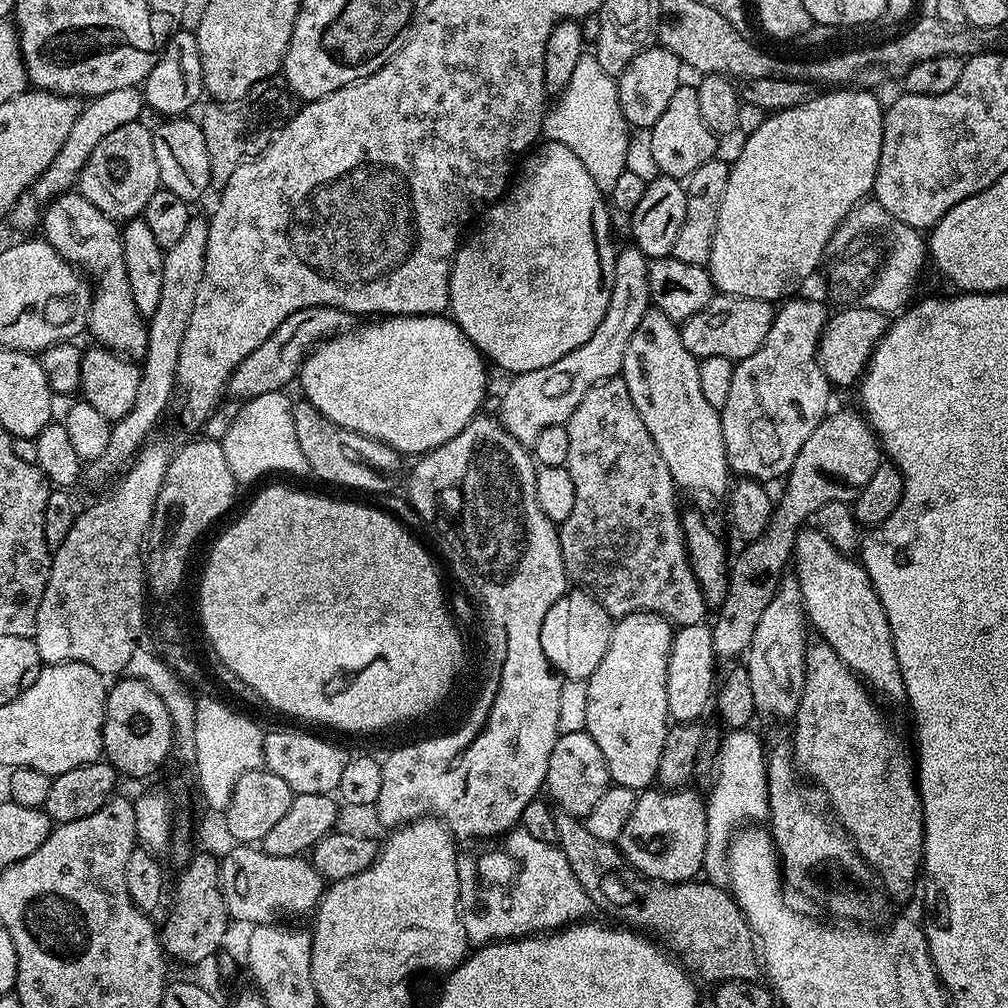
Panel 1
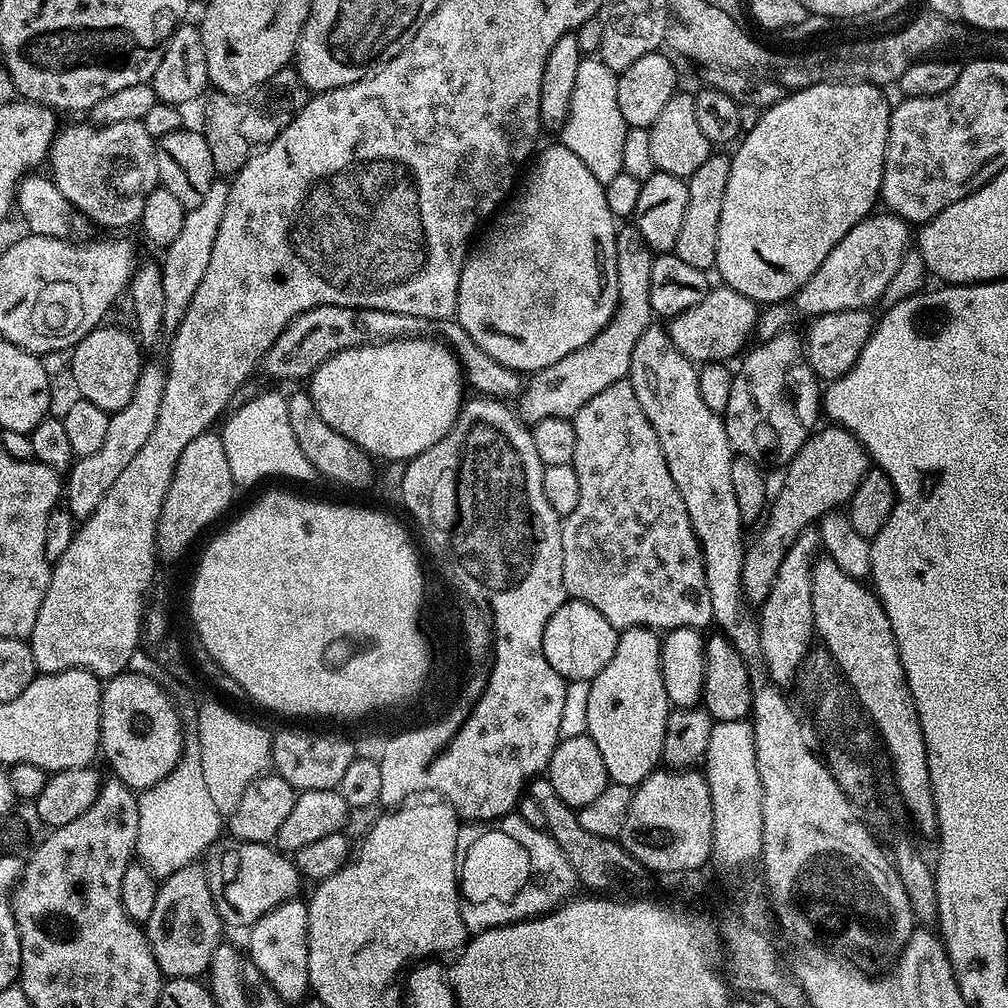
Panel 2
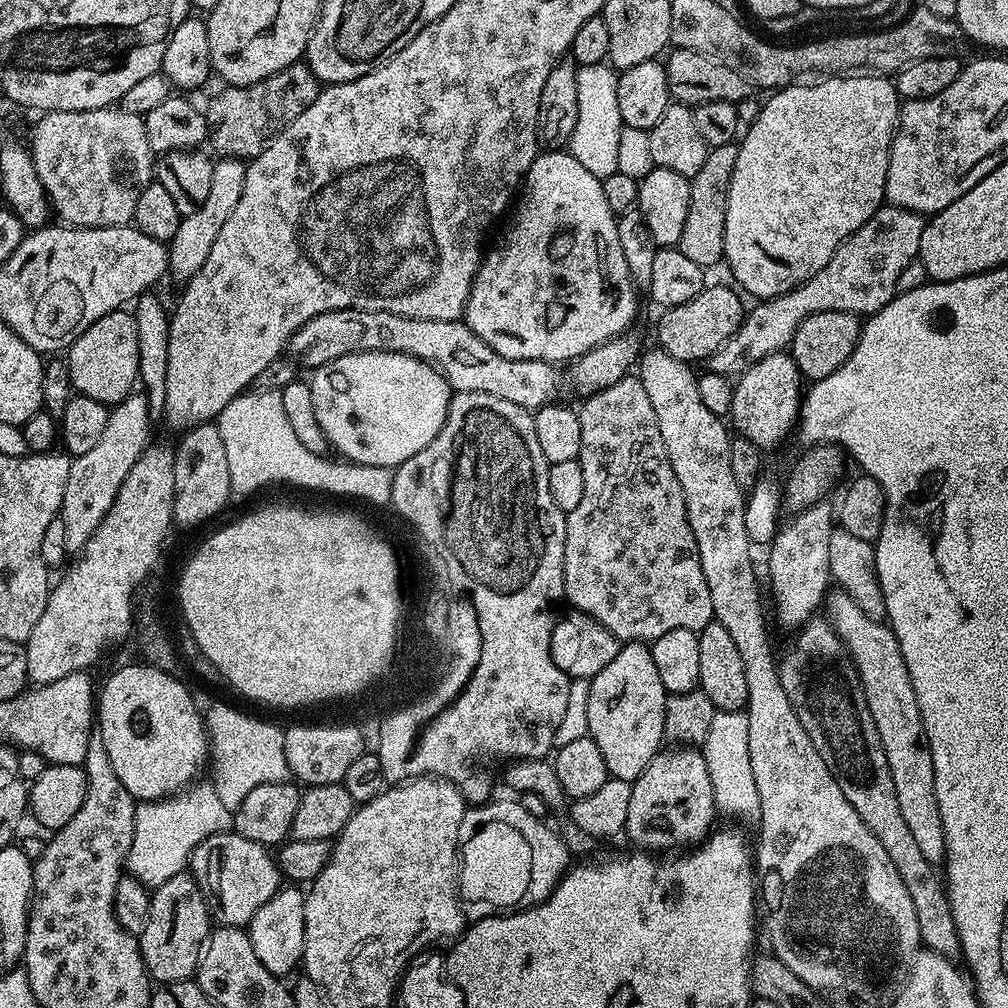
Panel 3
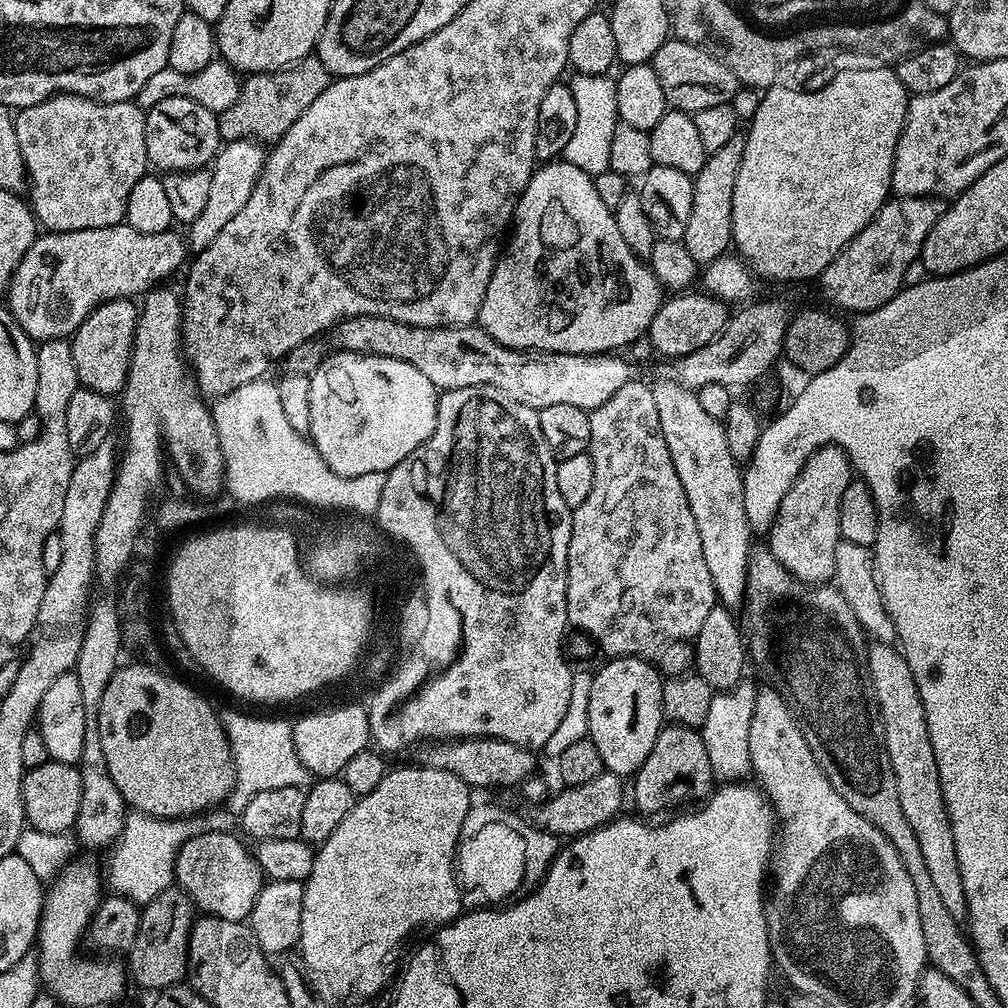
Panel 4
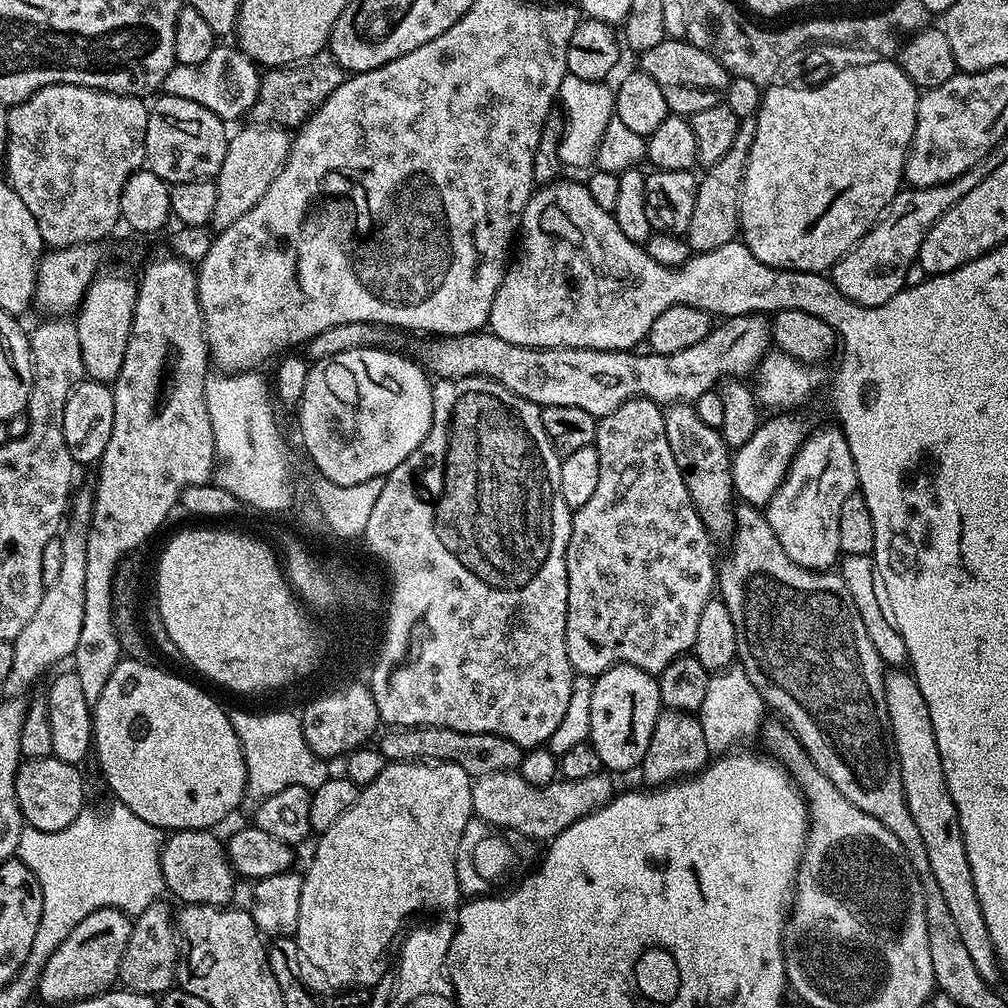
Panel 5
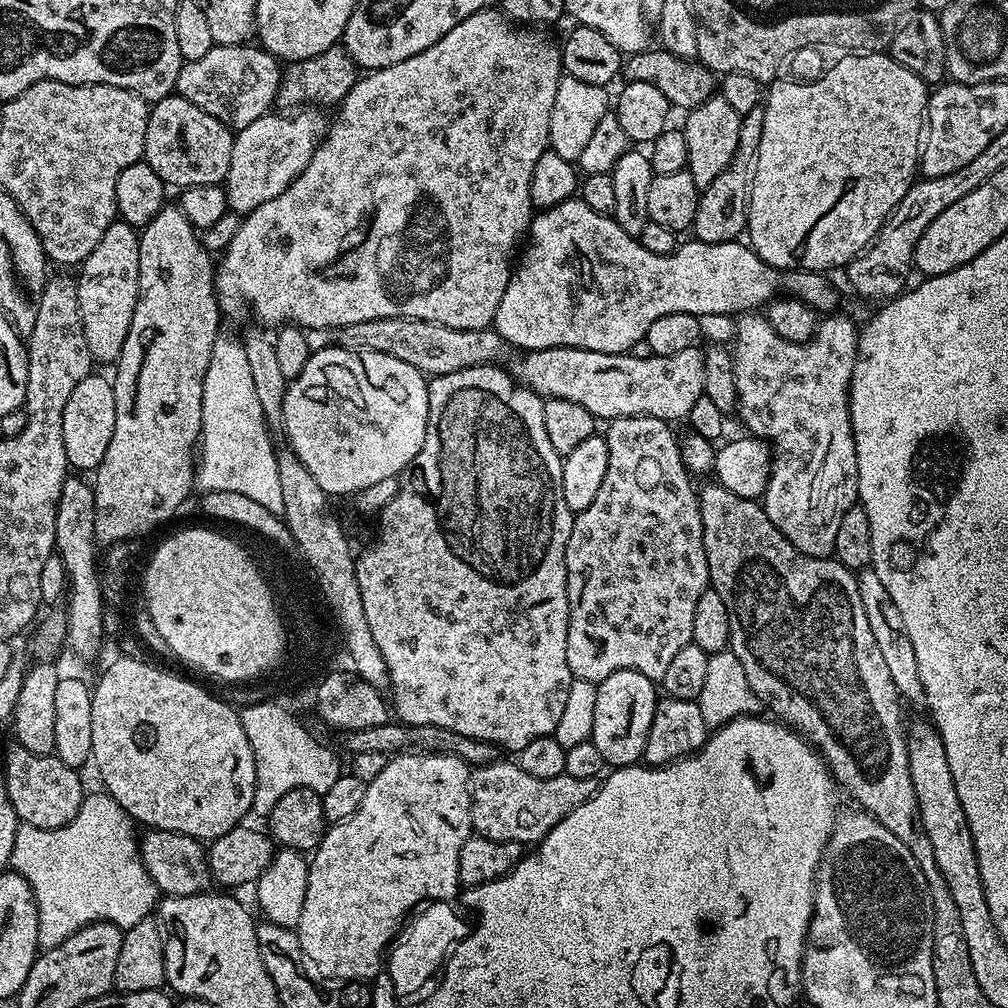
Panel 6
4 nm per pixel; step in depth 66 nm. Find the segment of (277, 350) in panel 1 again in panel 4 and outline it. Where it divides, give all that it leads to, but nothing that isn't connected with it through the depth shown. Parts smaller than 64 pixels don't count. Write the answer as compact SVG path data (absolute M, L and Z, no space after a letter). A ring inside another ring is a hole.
M351 316L345 320L340 320L331 329L330 344L333 349L343 350L346 352L357 352L363 356L381 356L382 358L394 358L402 362L410 362L410 366L414 366L414 370L418 370L422 374L426 374L426 378L430 378L430 382L438 390L450 391L461 389L462 387L493 387L502 394L506 394L506 398L514 398L514 402L522 402L522 406L530 406L537 410L546 406L555 406L560 403L562 406L566 402L570 402L570 406L578 406L579 408L587 408L589 410L602 406L602 402L606 402L614 394L618 394L618 390L622 390L622 386L626 386L626 382L630 382L634 378L632 368L624 360L619 360L616 354L597 354L595 356L579 356L578 354L562 354L561 352L538 352L535 350L518 350L517 348L507 348L502 346L502 342L498 342L490 334L486 334L484 329L479 326L469 326L467 328L427 328L426 326L414 326L406 322L398 322L394 318L386 318L385 316Z

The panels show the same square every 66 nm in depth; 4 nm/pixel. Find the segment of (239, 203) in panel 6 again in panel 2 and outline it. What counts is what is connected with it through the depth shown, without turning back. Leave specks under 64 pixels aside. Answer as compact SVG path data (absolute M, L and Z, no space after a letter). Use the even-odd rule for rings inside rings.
M227 179L213 180L206 198L202 198L199 206L185 211L182 230L175 236L174 242L170 242L170 246L163 249L164 260L159 261L159 266L164 293L162 322L165 333L175 332L182 318L186 318L186 310L190 310L194 290L198 290L198 282L202 282L203 276L206 275L206 265L210 263L210 250L214 250L214 238L218 238L218 226L222 226L222 214L226 214L229 187Z

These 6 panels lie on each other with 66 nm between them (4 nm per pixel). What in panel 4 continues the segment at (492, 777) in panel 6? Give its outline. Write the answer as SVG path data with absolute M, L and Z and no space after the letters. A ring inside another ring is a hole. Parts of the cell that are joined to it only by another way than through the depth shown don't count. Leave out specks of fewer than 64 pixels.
M607 770L600 772L598 778L590 778L590 782L582 782L571 786L561 787L561 792L549 795L543 804L535 805L535 827L543 828L557 838L575 838L583 836L585 832L592 832L604 824L617 819L624 808L626 800L625 777Z

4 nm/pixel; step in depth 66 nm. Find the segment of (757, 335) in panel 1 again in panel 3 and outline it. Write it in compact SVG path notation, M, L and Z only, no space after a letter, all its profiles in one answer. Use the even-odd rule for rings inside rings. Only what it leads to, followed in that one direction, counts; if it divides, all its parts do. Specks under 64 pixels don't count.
M716 284L713 288L712 285L706 286L702 294L698 294L698 298L690 298L690 302L682 302L682 306L663 309L659 313L660 321L656 324L659 347L666 354L685 362L707 361L718 350L718 346L722 346L735 334L744 321L746 304L740 301L741 293L735 287L732 288L727 288L724 284Z

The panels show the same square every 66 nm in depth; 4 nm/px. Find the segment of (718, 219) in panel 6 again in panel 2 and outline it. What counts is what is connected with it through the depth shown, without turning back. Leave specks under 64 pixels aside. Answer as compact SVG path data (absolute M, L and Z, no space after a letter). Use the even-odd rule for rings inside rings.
M713 154L694 170L692 176L687 177L688 201L686 202L686 214L682 218L682 230L678 230L678 242L674 249L678 258L690 266L698 266L698 270L708 272L715 269L716 251L718 250L718 218L722 218L722 198L726 198L726 182L730 182L730 170L732 169L731 155L719 156Z

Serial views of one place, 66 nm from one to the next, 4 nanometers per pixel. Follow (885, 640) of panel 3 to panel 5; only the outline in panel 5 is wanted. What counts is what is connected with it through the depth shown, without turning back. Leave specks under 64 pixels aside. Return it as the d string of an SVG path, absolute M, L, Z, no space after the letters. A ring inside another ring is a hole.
M908 670L889 671L884 678L884 689L892 745L902 774L902 790L906 794L906 806L910 806L910 818L914 818L918 834L922 834L922 843L926 845L930 874L934 874L938 881L942 898L954 917L962 943L966 945L978 974L982 974L987 984L999 985L1002 979L1000 959L996 956L994 942L990 942L982 906L978 906L978 890L974 890L974 874L970 874L970 858L966 858L966 842L962 838L958 810L946 786L946 774L942 774L942 758L938 758L938 741L934 738L934 722L930 722L926 698L922 698L922 690L918 690L918 682Z

